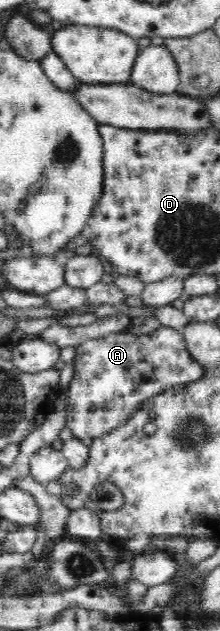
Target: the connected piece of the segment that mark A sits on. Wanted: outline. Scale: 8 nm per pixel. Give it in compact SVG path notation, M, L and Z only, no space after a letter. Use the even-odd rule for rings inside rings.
M163 325L151 334L138 336L127 330L117 331L103 338L85 340L75 347L75 352L72 360L75 371L66 391L68 397L66 426L69 427L75 439L83 441L95 440L116 429L129 420L131 415L135 415L148 398L159 395L171 387L194 383L204 376L204 368L190 358L182 333L178 329Z

